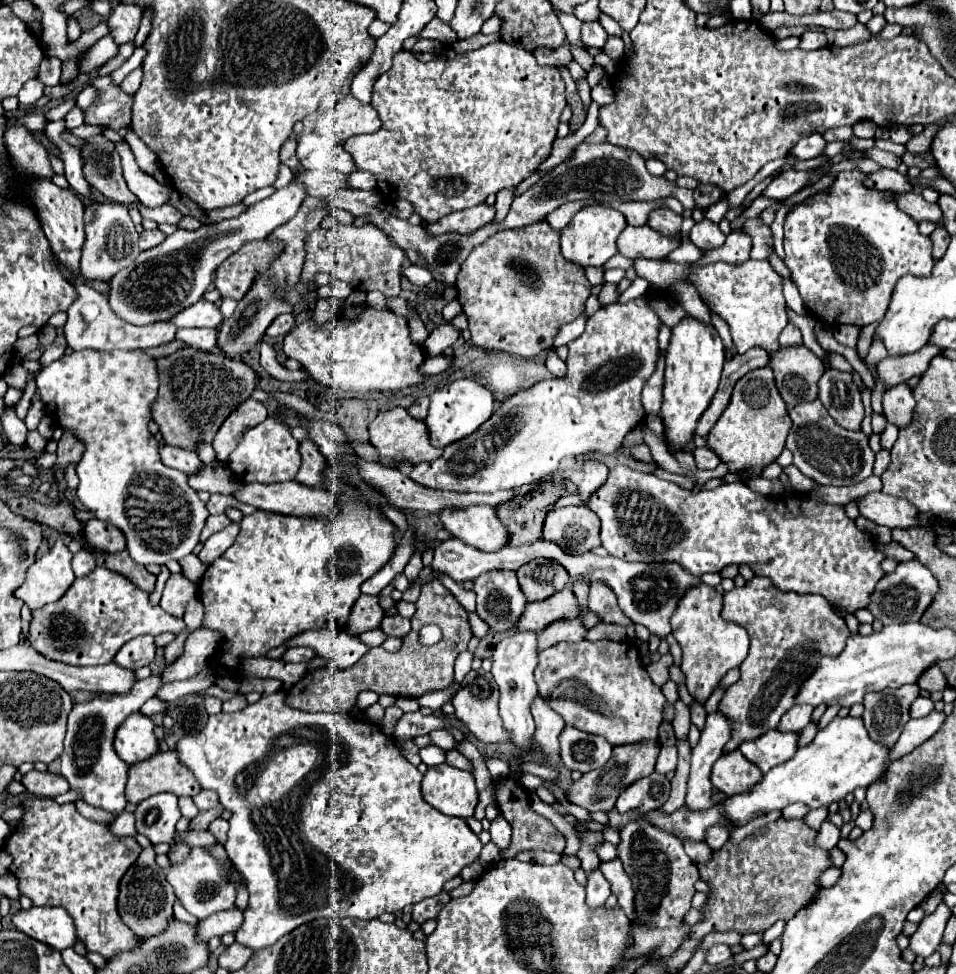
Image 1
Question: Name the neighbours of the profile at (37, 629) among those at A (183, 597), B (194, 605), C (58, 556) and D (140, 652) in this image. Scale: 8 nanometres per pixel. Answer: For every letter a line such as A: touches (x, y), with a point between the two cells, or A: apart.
A: touches (169, 613)
B: touches (186, 624)
C: touches (56, 599)
D: touches (131, 639)

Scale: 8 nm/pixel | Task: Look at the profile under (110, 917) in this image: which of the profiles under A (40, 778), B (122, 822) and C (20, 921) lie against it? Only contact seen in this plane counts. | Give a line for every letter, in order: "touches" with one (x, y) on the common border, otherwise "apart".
A: touches (42, 796)
B: touches (118, 836)
C: touches (65, 911)

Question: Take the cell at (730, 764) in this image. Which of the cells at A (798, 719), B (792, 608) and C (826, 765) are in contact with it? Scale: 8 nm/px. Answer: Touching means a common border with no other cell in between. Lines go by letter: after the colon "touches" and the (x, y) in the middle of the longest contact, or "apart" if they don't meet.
A: apart
B: touches (731, 750)
C: touches (749, 790)

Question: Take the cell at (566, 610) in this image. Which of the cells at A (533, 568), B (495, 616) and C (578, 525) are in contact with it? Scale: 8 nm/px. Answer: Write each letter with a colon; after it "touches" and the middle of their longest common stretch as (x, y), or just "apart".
A: touches (549, 596)
B: touches (520, 615)
C: apart

